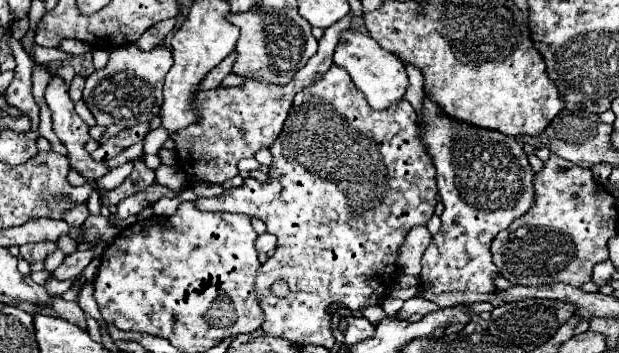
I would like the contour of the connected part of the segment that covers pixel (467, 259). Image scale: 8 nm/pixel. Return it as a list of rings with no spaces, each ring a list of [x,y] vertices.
[[[424,98],[424,124],[420,124],[422,142],[436,166],[436,184],[444,204],[442,226],[432,238],[430,246],[422,256],[422,274],[420,286],[430,292],[494,292],[496,286],[492,278],[498,274],[490,256],[490,244],[494,236],[510,226],[518,216],[530,210],[534,200],[534,172],[528,164],[528,158],[522,150],[522,144],[516,138],[500,136],[500,132],[484,132],[480,128],[470,128],[468,124],[456,124],[448,116],[442,116],[442,110],[428,98]]]

